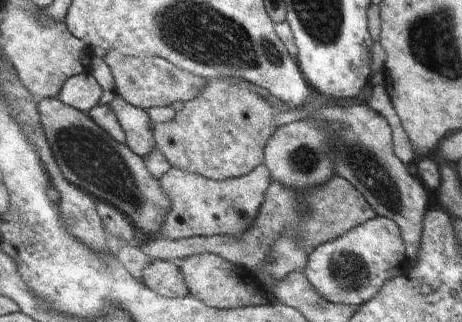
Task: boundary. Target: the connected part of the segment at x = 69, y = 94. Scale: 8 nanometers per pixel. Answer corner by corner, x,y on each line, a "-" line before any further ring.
87,71
67,79
56,98
87,114
99,103
101,93
101,85

